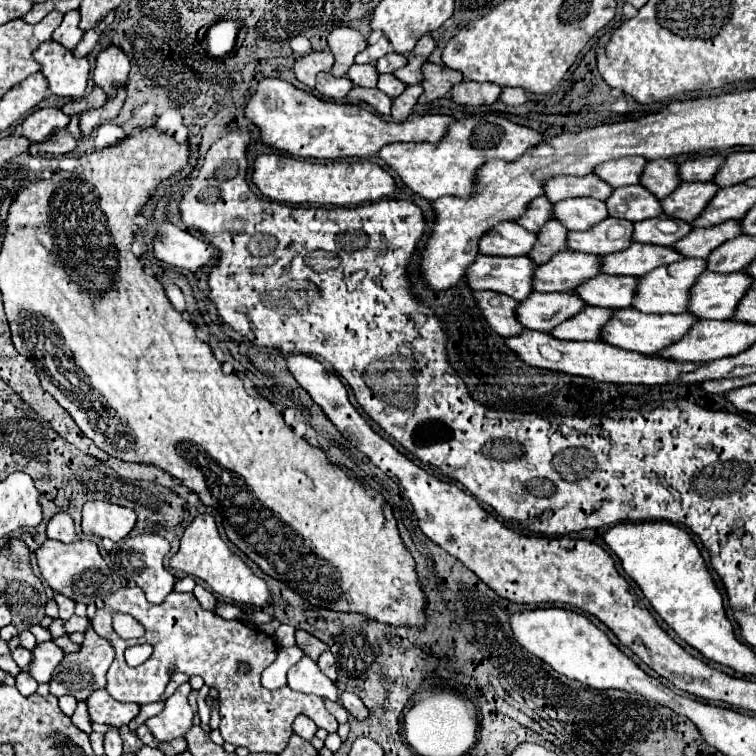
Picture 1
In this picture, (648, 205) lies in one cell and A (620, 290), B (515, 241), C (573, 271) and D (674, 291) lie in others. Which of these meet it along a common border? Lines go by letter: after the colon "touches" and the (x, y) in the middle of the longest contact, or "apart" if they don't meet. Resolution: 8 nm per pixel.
A: apart
B: apart
C: apart
D: apart

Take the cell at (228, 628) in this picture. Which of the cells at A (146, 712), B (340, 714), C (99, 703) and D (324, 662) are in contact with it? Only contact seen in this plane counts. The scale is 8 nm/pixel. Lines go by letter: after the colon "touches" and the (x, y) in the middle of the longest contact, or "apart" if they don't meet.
A: touches (150, 702)
B: touches (330, 713)
C: touches (120, 701)
D: apart

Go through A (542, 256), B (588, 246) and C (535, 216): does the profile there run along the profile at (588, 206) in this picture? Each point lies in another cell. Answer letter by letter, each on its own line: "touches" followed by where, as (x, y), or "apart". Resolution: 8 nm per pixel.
A: touches (560, 223)
B: touches (589, 227)
C: touches (550, 211)

